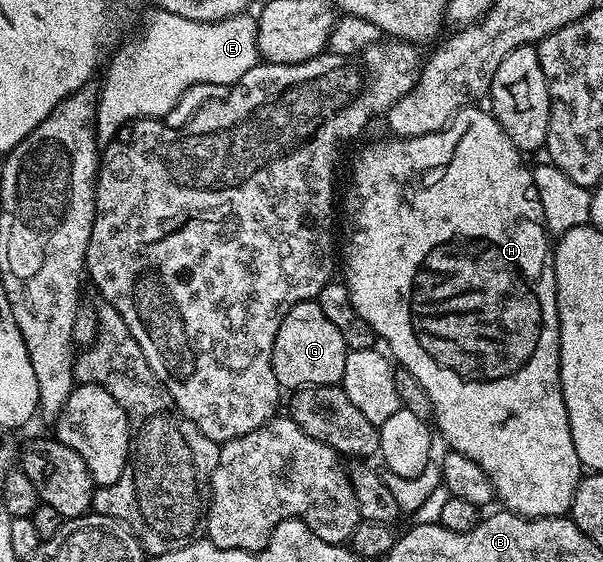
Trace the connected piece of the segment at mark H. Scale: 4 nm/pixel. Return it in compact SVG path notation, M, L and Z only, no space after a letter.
M480 105L463 107L452 117L451 123L434 133L426 133L418 137L402 139L399 137L388 137L385 143L372 143L360 155L360 160L352 167L352 180L348 183L348 188L342 191L342 207L344 203L344 239L348 244L344 247L344 275L342 281L348 286L350 301L354 301L354 309L358 309L358 317L374 329L385 348L390 352L391 358L395 360L401 368L408 370L418 379L418 384L426 389L430 401L433 403L434 427L449 444L451 450L462 453L470 457L470 461L482 465L486 477L490 477L492 489L497 500L501 499L503 506L516 515L524 515L528 519L541 519L542 517L567 516L572 509L572 498L576 492L576 487L582 478L582 468L578 461L578 449L574 449L574 437L570 433L570 421L566 413L566 401L562 397L562 385L560 384L560 322L558 321L558 301L556 300L556 274L554 273L554 243L550 238L548 226L544 224L544 214L542 213L542 201L538 201L538 189L534 185L532 167L524 164L525 156L506 137L506 133L498 125L498 121L492 116L491 110L480 108Z

